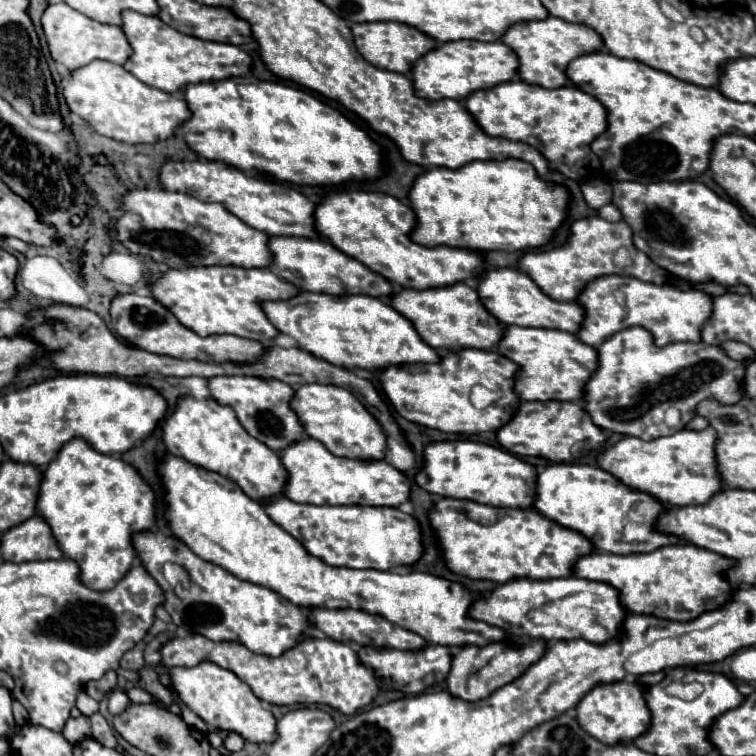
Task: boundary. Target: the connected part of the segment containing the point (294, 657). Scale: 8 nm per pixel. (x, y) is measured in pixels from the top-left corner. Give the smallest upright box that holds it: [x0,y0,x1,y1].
[158,635,380,715]

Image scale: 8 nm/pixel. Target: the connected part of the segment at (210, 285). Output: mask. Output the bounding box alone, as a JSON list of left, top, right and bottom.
[150,267,298,345]

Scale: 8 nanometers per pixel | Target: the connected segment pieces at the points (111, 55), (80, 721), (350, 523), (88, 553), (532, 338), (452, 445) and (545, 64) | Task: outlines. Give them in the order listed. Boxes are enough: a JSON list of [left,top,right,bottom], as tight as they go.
[[42,3,132,69],[62,715,92,745],[264,497,424,571],[36,439,156,591],[496,325,598,401],[416,441,536,509],[502,17,604,89]]

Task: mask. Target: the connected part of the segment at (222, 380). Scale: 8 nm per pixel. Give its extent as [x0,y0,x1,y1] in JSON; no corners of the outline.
[210,377,306,451]

